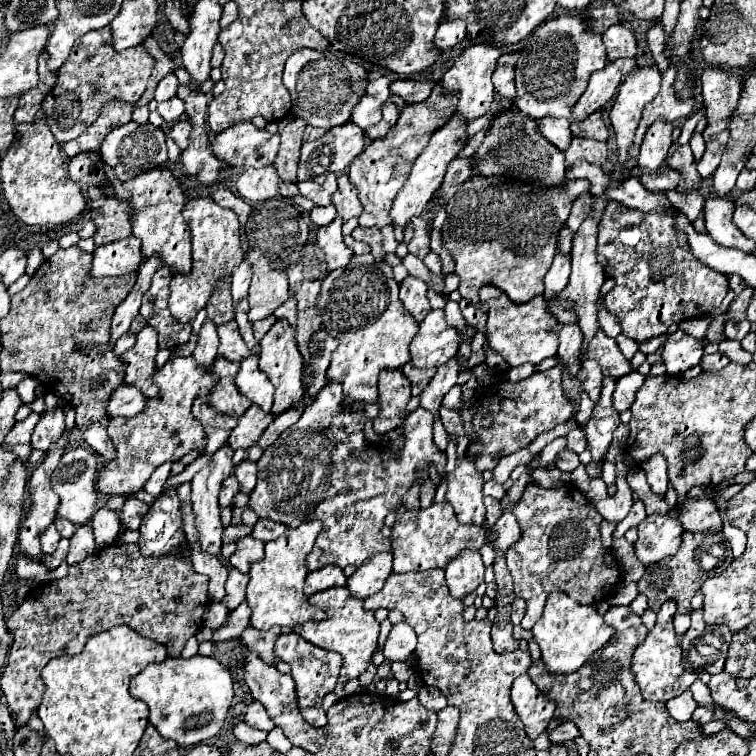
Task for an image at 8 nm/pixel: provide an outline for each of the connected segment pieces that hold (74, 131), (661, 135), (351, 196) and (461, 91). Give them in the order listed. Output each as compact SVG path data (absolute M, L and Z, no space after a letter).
M110 28L84 34L84 38L80 38L80 42L76 42L72 48L72 54L66 58L64 66L58 70L56 86L42 102L42 110L54 138L64 144L80 136L96 120L100 106L108 100L124 100L136 104L148 84L152 66L154 58L142 46L116 52L112 48Z
M654 122L648 132L644 134L642 146L640 146L640 156L638 156L638 168L640 170L656 170L672 144L672 124L670 122Z
M346 174L338 176L338 190L332 194L332 204L336 206L338 216L342 220L358 218L362 214L362 206L360 206L360 198L356 194L356 188L352 186L352 182L348 180Z
M474 44L468 46L454 62L454 66L444 74L444 78L440 80L442 84L442 92L446 96L454 96L458 98L458 108L452 112L452 116L456 114L464 114L464 118L468 118L468 122L474 122L476 118L484 116L494 100L494 86L492 86L492 72L496 68L496 60L500 56L500 50L494 46L486 46L486 44Z

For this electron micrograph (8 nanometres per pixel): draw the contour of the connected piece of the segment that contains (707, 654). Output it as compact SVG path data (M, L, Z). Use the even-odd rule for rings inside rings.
M694 610L692 626L680 642L686 670L690 672L706 670L710 674L722 672L728 644L730 644L728 626L708 626L702 618L702 610Z

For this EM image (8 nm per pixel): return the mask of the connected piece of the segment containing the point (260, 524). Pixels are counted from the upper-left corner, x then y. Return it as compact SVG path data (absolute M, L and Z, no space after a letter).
M258 520L254 524L254 530L252 530L252 538L258 538L262 542L270 542L270 540L276 540L286 528L280 524L280 522L272 522L272 520Z

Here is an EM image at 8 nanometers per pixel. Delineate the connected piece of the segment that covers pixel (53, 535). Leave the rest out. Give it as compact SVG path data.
M54 524L48 526L48 528L42 532L42 536L40 536L42 552L44 552L44 554L52 554L52 552L56 550L56 546L58 546L58 540L60 540L60 534L58 534L56 526L54 526Z

